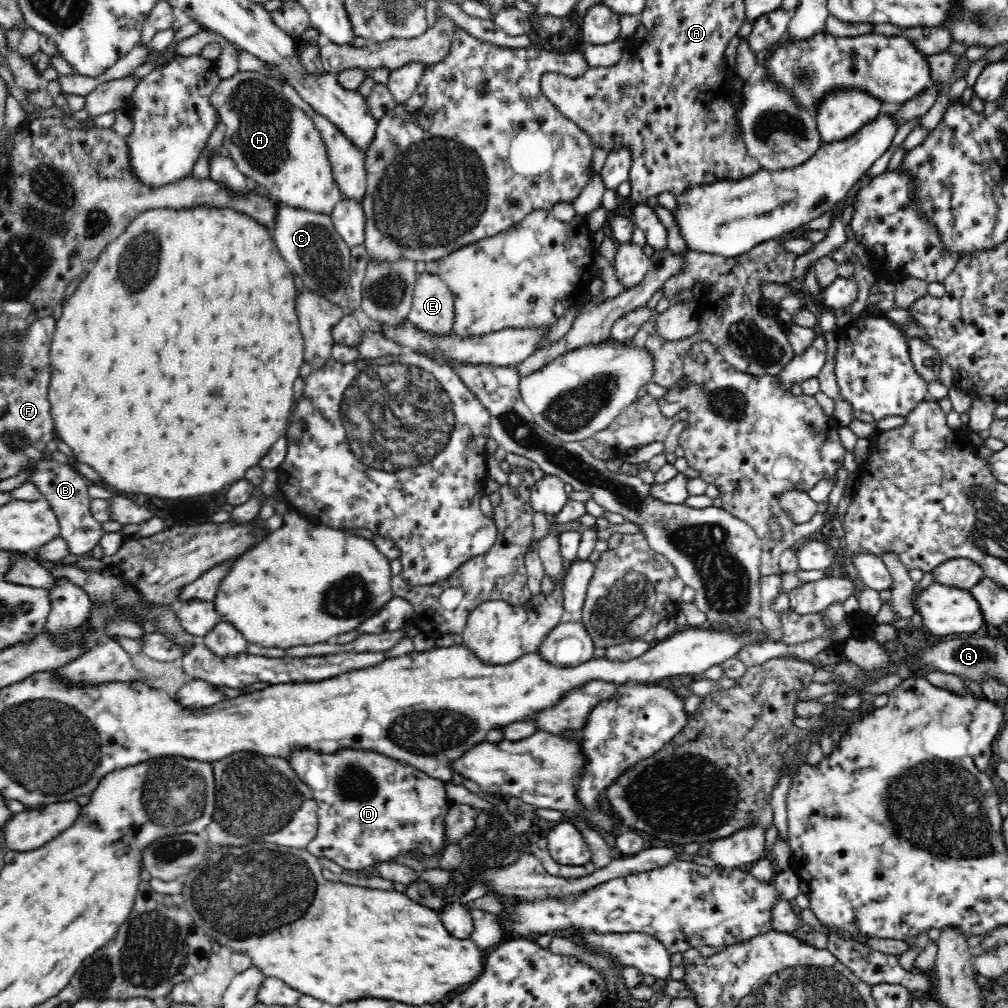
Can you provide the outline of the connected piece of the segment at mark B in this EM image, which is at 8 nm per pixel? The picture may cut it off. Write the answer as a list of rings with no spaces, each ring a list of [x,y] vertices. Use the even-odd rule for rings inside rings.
[[[34,459],[28,461],[23,466],[23,471],[27,472],[27,482],[37,486],[42,499],[47,502],[53,515],[58,521],[60,528],[59,536],[69,545],[72,555],[87,553],[89,556],[95,546],[99,544],[102,536],[105,534],[102,530],[102,524],[94,520],[90,512],[91,498],[88,496],[89,482],[78,473],[75,467],[66,463],[60,463],[55,459]]]

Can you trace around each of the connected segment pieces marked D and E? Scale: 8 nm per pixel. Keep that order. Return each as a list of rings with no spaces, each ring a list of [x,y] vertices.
[[[302,748],[288,762],[311,788],[319,807],[317,834],[305,848],[319,859],[326,858],[356,872],[415,848],[423,851],[419,859],[441,849],[444,815],[452,808],[446,798],[445,781],[368,750],[316,754]]]
[[[417,273],[407,320],[430,334],[452,331],[454,299],[447,284],[437,275]]]

